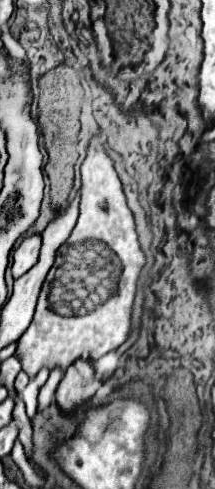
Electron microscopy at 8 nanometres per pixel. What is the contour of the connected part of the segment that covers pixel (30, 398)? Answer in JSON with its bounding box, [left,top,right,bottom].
[21,381,39,419]

